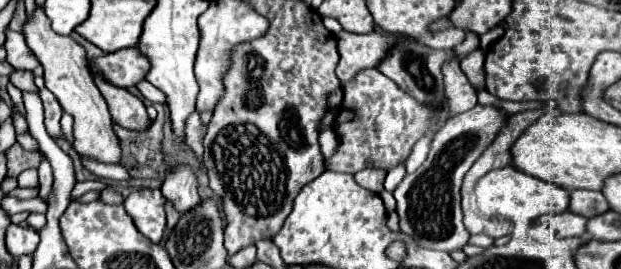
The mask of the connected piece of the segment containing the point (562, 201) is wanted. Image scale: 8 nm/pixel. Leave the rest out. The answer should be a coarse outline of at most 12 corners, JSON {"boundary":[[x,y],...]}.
{"boundary":[[513,166],[477,182],[483,216],[531,222],[561,214],[569,190]]}

